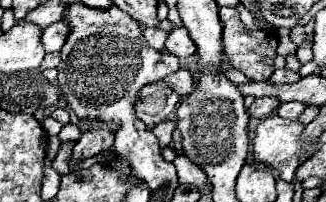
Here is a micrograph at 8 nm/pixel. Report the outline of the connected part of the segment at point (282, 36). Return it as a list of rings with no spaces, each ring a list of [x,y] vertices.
[[[280,28],[277,30],[276,33],[279,39],[277,53],[282,55],[283,57],[287,57],[290,54],[296,54],[297,46],[293,43],[290,38],[290,30]]]

